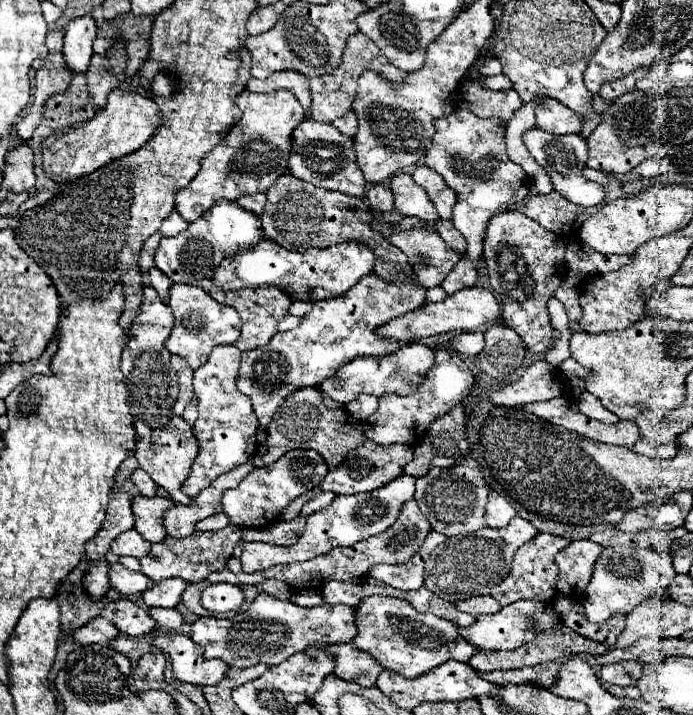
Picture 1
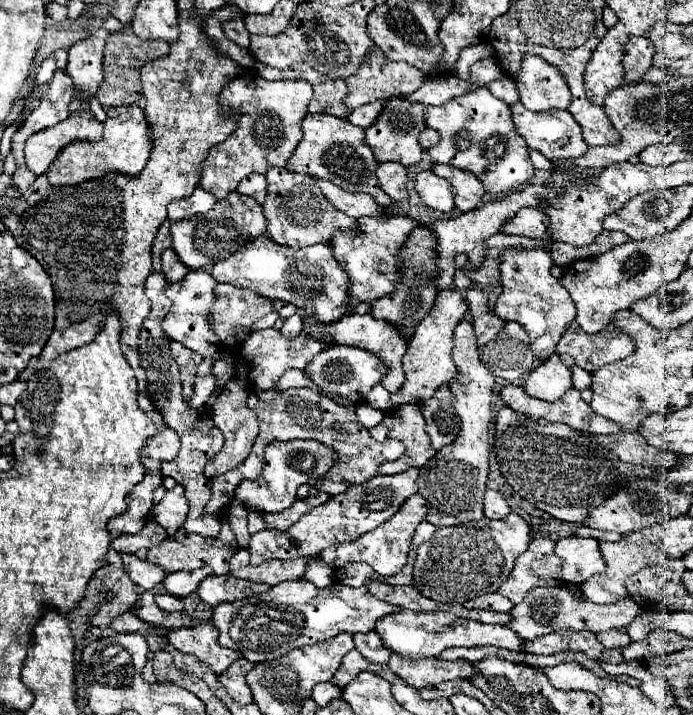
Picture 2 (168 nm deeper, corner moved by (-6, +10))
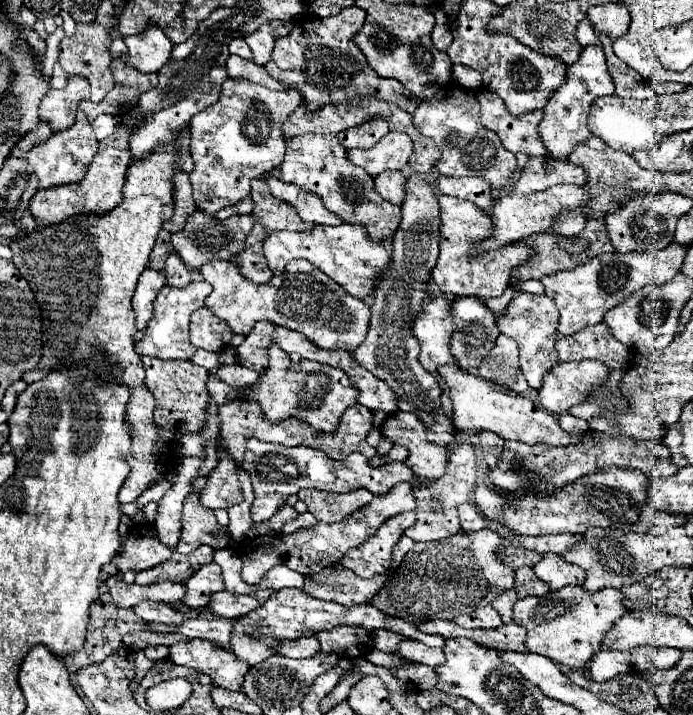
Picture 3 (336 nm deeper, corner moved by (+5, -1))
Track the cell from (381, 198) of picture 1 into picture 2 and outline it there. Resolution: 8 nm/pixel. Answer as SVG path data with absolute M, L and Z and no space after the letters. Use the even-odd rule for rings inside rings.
M383 162L377 166L377 178L387 196L393 200L407 200L407 168L395 162Z

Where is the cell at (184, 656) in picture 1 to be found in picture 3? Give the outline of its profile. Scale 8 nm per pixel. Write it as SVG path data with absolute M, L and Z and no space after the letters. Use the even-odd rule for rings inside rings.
M192 639L190 643L176 643L170 647L170 659L176 665L192 667L198 673L206 673L212 681L224 689L240 691L244 683L244 675L248 673L250 665L238 659L234 653L212 645L210 641Z

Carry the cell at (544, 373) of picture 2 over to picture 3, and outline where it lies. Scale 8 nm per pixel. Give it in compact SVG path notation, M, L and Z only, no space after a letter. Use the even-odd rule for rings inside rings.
M602 361L560 363L546 377L538 399L548 413L562 415L572 405L590 399L594 387L604 387L610 369Z

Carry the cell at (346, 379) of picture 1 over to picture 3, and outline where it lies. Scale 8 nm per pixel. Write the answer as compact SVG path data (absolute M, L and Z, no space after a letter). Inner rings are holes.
M272 345L270 351L270 365L264 373L260 373L258 381L248 387L248 391L240 393L240 399L256 401L262 407L262 417L268 423L280 423L284 419L296 417L316 431L322 433L334 433L342 413L356 405L356 387L348 383L348 375L336 367L328 367L322 363L312 363L308 359L302 359L300 371L291 371L292 361L288 353L280 351L280 347Z

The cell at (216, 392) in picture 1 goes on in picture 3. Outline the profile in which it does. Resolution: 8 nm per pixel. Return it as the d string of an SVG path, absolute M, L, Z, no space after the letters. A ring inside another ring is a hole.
M224 447L220 451L220 463L206 479L206 487L200 493L200 503L208 509L228 509L242 503L242 487L238 481L238 465Z

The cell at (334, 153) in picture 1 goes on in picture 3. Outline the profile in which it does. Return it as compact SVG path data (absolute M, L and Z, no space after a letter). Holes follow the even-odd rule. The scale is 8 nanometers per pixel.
M300 135L286 141L286 155L278 169L270 171L284 183L294 183L300 189L314 193L322 199L324 207L338 215L346 223L356 223L366 227L368 239L384 243L390 235L396 233L402 221L400 205L392 205L386 199L380 199L374 189L374 179L354 163L346 159L344 147L340 147L338 139L330 139L324 135Z

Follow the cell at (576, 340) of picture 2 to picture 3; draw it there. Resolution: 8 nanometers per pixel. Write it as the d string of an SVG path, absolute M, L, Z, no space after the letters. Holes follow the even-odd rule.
M604 323L584 327L576 335L560 337L556 341L556 351L560 361L600 359L608 363L610 369L624 369L632 365L632 351L624 343L614 339Z

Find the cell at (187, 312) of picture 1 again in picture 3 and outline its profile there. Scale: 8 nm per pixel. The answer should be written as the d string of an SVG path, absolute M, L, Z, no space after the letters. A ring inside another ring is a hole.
M192 281L184 289L164 285L154 299L154 313L146 325L144 337L136 343L136 353L158 359L190 359L196 351L196 347L188 341L190 315L204 305L204 299L210 293L212 293L212 285L206 281Z

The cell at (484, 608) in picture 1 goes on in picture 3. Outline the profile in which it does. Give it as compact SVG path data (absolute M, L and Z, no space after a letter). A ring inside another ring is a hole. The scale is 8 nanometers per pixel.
M486 605L486 607L476 609L470 615L456 617L454 623L458 623L464 629L494 629L494 627L502 625L502 619L500 619L498 611L492 605Z

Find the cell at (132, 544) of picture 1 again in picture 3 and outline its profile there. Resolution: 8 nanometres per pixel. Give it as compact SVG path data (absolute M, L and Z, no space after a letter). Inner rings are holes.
M152 525L140 527L132 531L122 549L114 555L114 559L102 567L106 575L124 575L128 569L132 571L144 571L150 567L156 567L164 561L168 561L172 555L172 549L162 545L156 537L156 531Z

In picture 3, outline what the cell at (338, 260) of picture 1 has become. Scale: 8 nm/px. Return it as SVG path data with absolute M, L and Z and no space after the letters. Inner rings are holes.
M222 259L204 263L200 267L200 273L204 281L214 287L212 293L206 297L204 307L226 321L234 333L248 335L254 323L268 319L272 323L304 333L306 339L310 339L320 349L344 349L350 353L362 345L368 333L370 307L346 293L336 281L332 281L328 275L324 275L304 259L288 263L280 277L272 277L270 283L264 285L248 283L248 279L240 275L234 263Z

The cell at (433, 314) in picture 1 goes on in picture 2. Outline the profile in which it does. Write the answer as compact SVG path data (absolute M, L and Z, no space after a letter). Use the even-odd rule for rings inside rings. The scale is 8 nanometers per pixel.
M371 312L369 314L351 314L347 318L341 318L339 322L331 324L331 334L335 336L335 344L347 344L347 346L361 346L367 348L379 356L383 356L387 360L387 366L391 368L391 372L381 380L381 384L389 390L395 392L395 388L399 388L399 384L403 382L403 370L401 370L401 358L409 346L409 340L401 334L401 330L395 324L389 324L387 320L379 320L375 318Z

